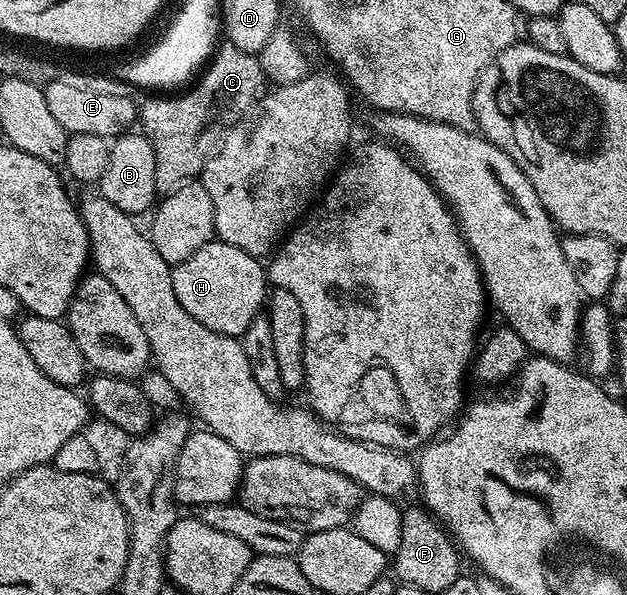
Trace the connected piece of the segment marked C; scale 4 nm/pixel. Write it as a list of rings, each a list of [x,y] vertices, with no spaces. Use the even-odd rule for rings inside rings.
[[[227,40],[221,41],[215,48],[215,53],[208,59],[202,73],[183,92],[168,92],[165,98],[148,98],[139,103],[138,126],[150,140],[150,148],[154,148],[154,176],[156,177],[156,193],[163,196],[172,190],[186,188],[186,184],[197,181],[208,161],[209,151],[200,150],[204,137],[211,130],[223,131],[247,118],[253,106],[266,93],[266,79],[257,55],[242,52],[242,48],[234,48]]]

